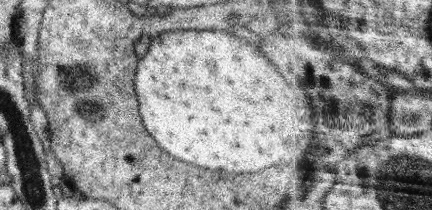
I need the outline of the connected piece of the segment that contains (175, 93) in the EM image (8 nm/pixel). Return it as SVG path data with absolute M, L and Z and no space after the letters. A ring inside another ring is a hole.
M226 31L162 32L151 39L148 53L138 60L135 74L140 115L146 130L172 157L204 169L258 173L282 163L304 163L314 149L318 117L304 85L288 83L270 59L244 39Z

